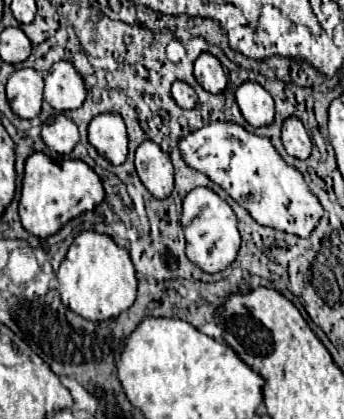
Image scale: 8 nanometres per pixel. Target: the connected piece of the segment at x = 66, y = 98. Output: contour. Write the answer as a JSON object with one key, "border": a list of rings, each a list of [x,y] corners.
{"border":[[[57,62],[45,76],[43,96],[59,112],[75,110],[85,100],[85,84],[69,62]]]}

